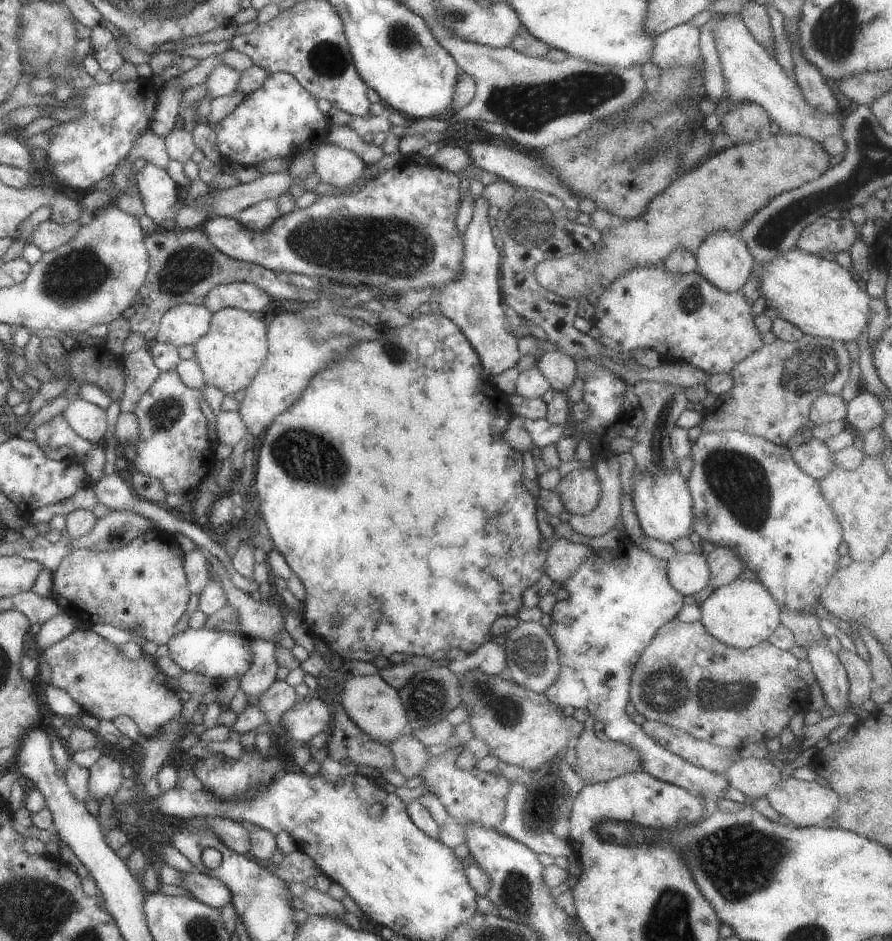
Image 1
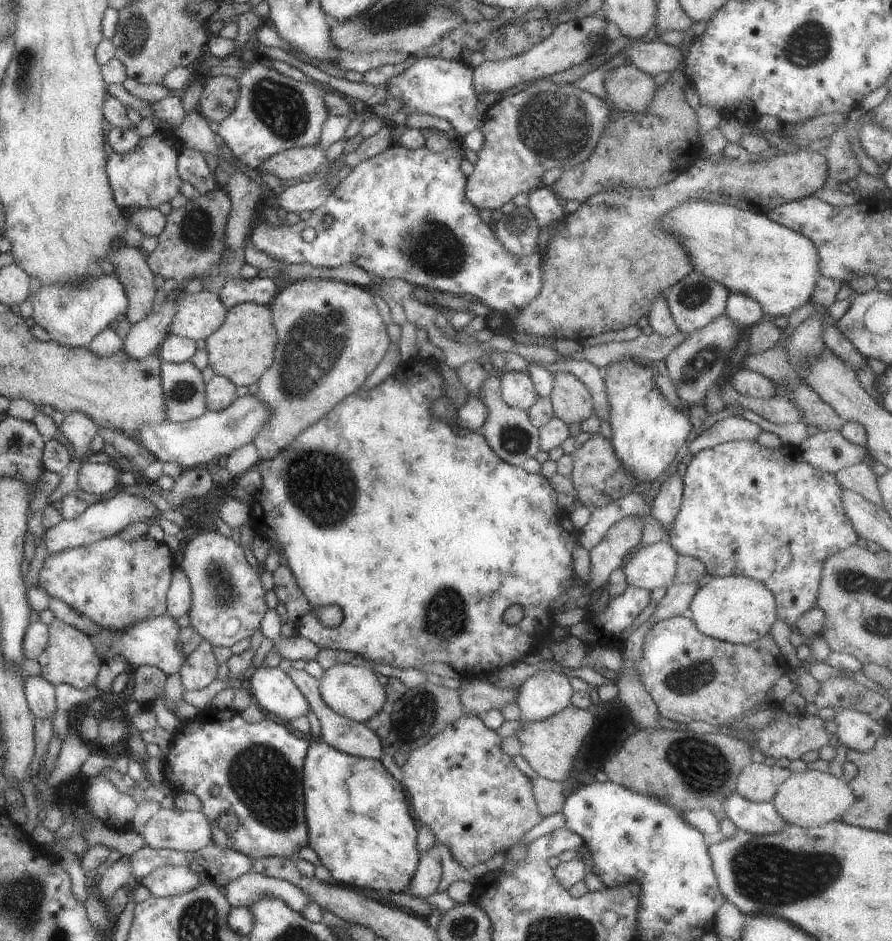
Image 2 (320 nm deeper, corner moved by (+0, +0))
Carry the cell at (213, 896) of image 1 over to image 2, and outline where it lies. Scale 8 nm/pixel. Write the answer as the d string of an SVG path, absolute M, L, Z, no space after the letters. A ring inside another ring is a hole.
M163 865L140 878L138 885L145 886L151 897L170 897L191 890L199 883L188 868Z

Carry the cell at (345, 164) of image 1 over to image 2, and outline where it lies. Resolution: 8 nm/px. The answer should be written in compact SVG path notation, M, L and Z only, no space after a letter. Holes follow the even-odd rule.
M317 145L291 147L267 157L257 170L269 173L281 182L293 180L303 174L313 172L315 168L319 170L320 164L327 162L324 152Z

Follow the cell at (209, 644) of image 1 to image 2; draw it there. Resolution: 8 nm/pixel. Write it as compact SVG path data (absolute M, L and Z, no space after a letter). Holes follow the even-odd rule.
M167 615L144 618L131 623L124 629L111 630L107 627L96 626L97 632L89 635L88 639L89 642L92 642L96 655L103 662L115 655L123 656L123 660L127 662L131 670L139 665L151 665L167 676L176 673L187 656L181 654L181 651L177 648L175 637L178 627L175 621Z

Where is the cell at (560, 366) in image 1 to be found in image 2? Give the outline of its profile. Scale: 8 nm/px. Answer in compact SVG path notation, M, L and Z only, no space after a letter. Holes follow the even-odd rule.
M553 373L553 382L547 398L552 413L566 425L583 422L592 414L589 391L571 373Z

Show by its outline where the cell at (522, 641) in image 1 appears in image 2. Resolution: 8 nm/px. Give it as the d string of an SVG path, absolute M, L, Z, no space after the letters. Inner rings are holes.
M539 670L518 686L516 705L521 719L540 721L569 705L572 694L569 675Z

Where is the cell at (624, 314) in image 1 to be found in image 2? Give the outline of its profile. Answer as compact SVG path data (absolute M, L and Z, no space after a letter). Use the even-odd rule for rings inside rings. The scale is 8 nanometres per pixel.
M691 271L668 289L669 311L681 332L693 332L724 312L728 290Z

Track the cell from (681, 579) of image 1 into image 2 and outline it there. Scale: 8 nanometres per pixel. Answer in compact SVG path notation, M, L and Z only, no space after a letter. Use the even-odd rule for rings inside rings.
M667 540L636 549L621 566L626 584L648 591L667 587L672 582L677 555Z

